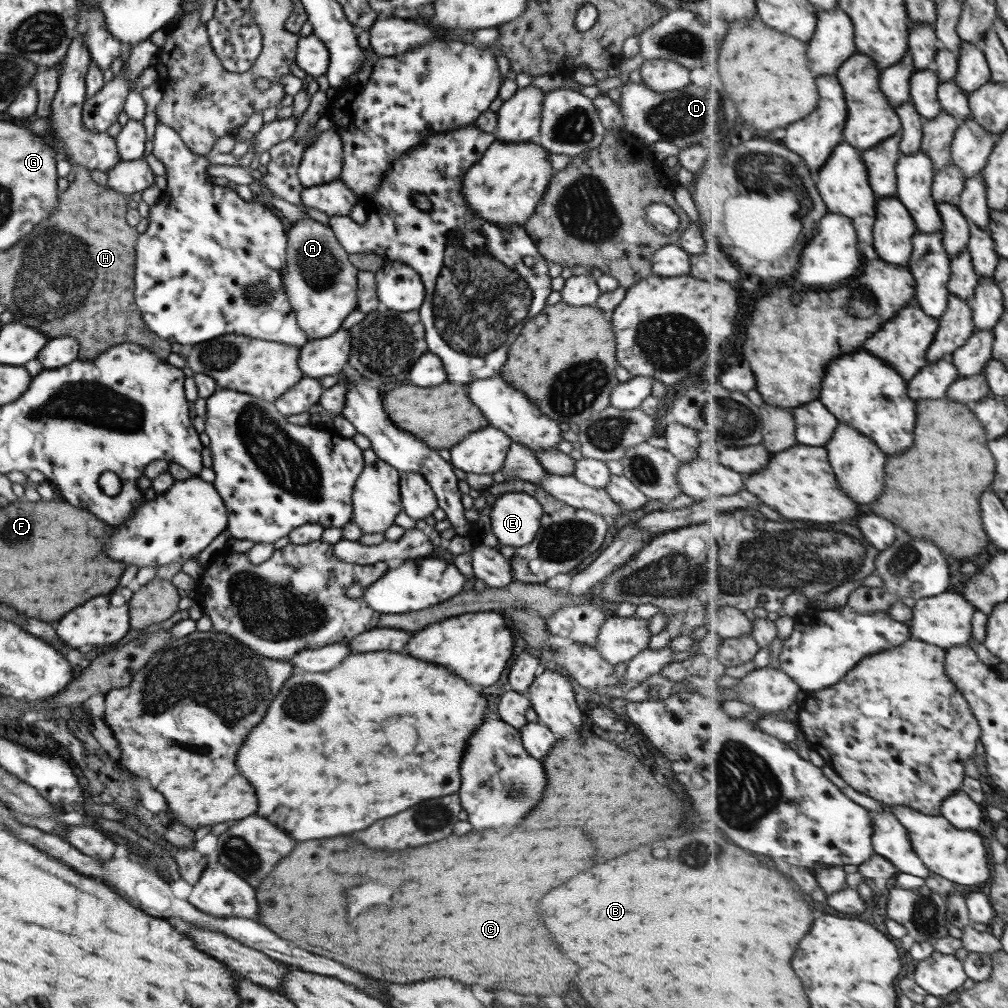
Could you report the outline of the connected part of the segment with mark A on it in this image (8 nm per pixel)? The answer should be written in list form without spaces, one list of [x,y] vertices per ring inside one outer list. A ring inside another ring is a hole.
[[[307,218],[288,224],[286,228],[287,248],[285,248],[285,263],[287,275],[284,277],[283,291],[289,299],[291,310],[295,313],[297,326],[307,334],[307,339],[323,339],[333,335],[341,328],[341,322],[357,308],[356,270],[348,261],[347,254],[337,243],[329,227]]]

